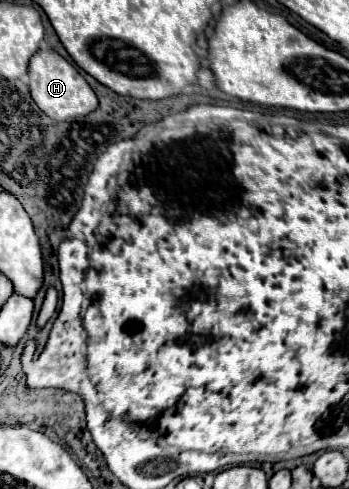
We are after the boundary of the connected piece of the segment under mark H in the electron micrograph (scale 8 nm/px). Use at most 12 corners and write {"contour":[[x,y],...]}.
{"contour":[[53,50],[29,62],[33,102],[55,122],[97,108],[79,70]]}

